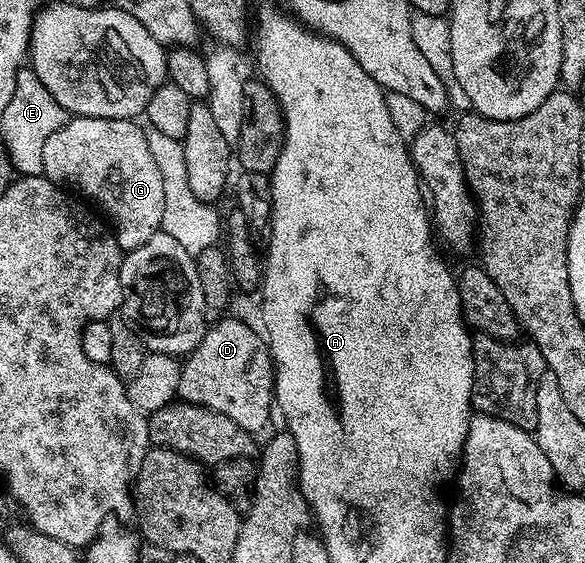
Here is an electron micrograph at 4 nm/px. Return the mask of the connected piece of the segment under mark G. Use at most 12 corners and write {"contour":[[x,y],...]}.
{"contour":[[74,116],[41,173],[75,186],[123,252],[161,231],[164,180],[145,129]]}

